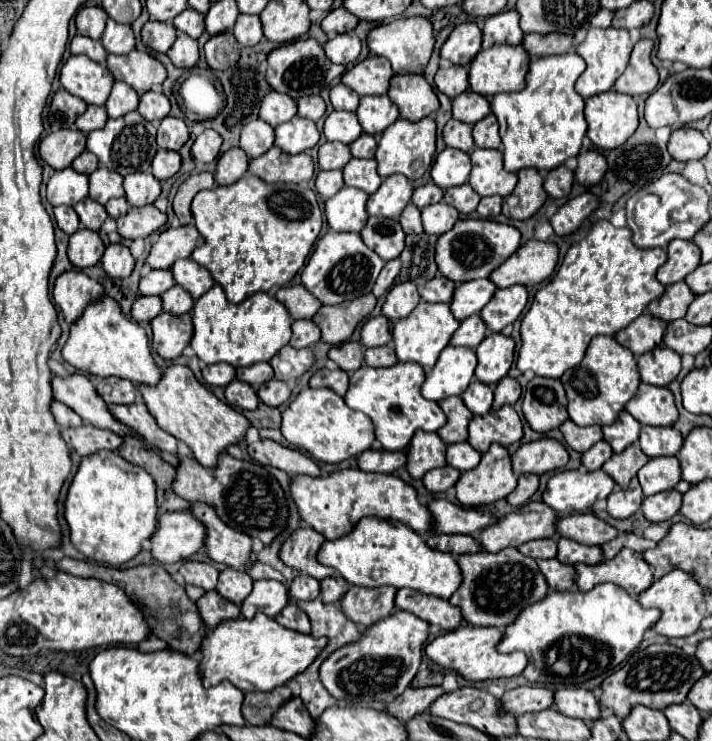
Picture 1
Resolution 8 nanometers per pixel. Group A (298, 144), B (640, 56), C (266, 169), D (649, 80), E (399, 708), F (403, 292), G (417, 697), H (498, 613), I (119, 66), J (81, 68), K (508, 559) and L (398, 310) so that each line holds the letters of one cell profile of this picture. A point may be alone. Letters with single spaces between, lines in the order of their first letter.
A
B D
C
E G
F L
H K
I
J

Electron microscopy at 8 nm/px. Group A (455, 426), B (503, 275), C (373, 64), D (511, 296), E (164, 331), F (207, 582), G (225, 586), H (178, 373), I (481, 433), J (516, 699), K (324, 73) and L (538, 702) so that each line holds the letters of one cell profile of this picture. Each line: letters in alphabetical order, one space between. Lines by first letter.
A
B
C
D
E
F
G
H
I
J L
K

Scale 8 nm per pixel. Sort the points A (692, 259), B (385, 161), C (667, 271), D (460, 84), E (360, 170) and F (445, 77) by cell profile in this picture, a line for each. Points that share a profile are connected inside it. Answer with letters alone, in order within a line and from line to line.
A C
B
D F
E

